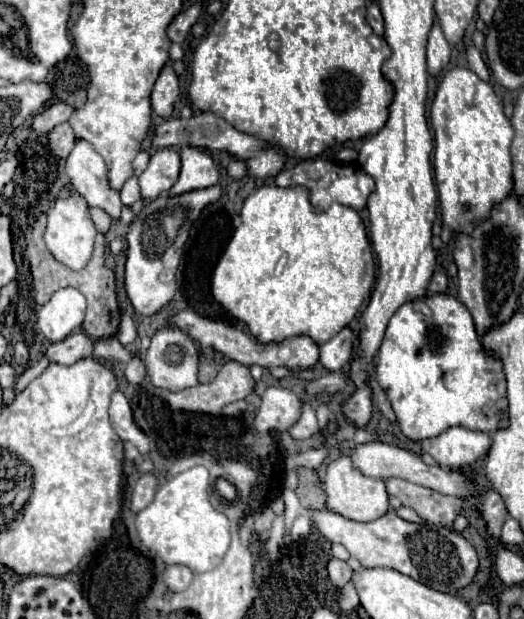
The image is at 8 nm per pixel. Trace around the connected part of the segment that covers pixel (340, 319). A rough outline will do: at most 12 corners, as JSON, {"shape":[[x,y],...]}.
{"shape":[[244,201],[214,299],[260,343],[322,345],[376,279],[358,211]]}

